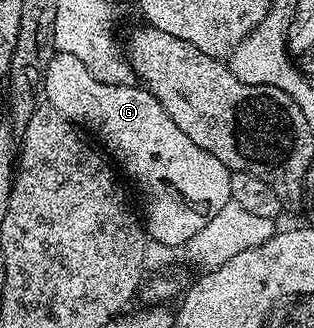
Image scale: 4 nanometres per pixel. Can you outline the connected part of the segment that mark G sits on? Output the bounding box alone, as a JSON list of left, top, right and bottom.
[42,52,232,249]

